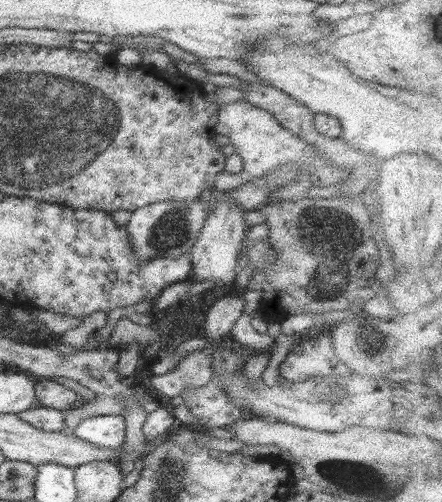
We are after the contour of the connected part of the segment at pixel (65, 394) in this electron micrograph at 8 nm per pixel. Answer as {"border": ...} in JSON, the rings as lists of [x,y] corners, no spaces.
{"border":[[[45,379],[36,383],[35,394],[38,406],[54,408],[58,411],[75,408],[82,401],[79,394],[55,379]]]}

